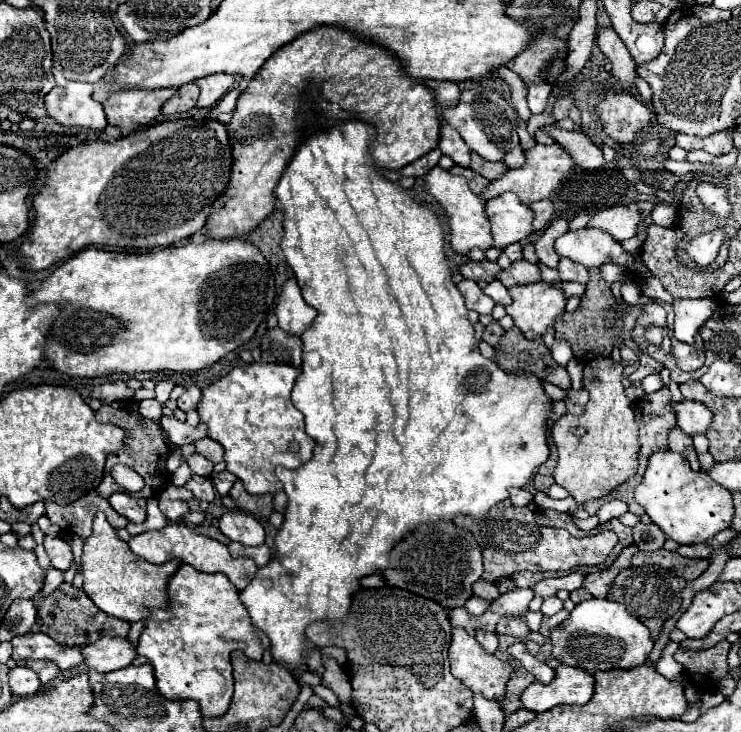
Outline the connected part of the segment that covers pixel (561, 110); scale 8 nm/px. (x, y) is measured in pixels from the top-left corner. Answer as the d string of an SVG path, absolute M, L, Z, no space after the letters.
M562 97L562 99L558 99L558 101L554 103L552 117L554 117L554 121L562 121L562 119L570 117L570 119L576 123L576 127L582 125L582 123L580 123L580 111L576 109L576 105L574 105L574 101L572 101L570 97Z

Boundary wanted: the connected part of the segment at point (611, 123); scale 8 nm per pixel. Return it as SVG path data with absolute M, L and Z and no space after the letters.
M610 91L598 105L596 109L600 113L600 119L604 123L604 131L606 135L616 141L616 143L636 143L640 139L640 135L644 131L650 129L650 111L642 105L640 99L636 99L634 95L628 93L620 93L620 91Z

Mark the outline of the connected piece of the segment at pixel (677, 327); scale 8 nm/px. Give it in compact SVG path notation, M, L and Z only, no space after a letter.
M682 299L674 301L674 337L682 343L692 343L694 335L698 329L712 317L716 311L716 301L714 299Z

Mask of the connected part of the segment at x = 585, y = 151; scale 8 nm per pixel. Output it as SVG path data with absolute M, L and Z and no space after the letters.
M552 127L548 131L556 143L560 143L574 159L574 163L582 169L598 169L604 163L604 155L602 149L592 143L584 133L576 133L576 131L564 131L558 127Z

